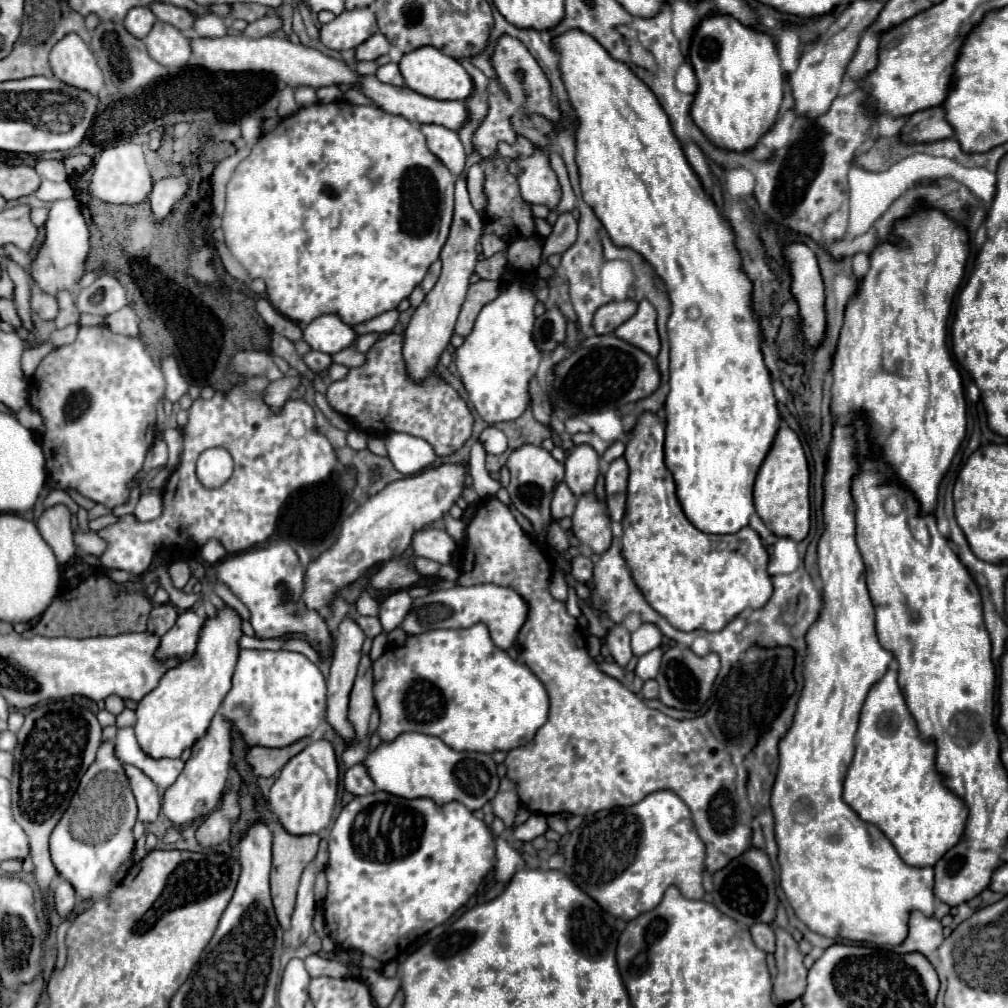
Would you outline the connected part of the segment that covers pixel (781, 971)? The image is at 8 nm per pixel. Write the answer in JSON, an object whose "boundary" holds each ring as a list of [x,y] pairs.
{"boundary":[[[774,927],[776,933],[776,969],[778,975],[774,979],[774,993],[782,1005],[798,999],[806,991],[806,975],[808,969],[804,967],[802,959],[804,953],[798,949],[798,943],[792,935],[780,927]]]}

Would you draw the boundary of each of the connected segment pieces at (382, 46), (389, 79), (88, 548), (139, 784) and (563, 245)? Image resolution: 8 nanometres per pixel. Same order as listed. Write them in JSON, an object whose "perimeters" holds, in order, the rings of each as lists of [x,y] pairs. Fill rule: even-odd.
{"perimeters":[[[[374,33],[370,39],[366,39],[362,45],[356,47],[356,59],[358,61],[372,61],[380,55],[386,55],[390,49],[388,39],[382,33]]],[[[396,63],[382,65],[382,67],[378,69],[376,77],[378,77],[380,81],[384,81],[384,83],[390,83],[390,85],[398,85],[398,87],[402,87],[402,85],[404,85],[404,79],[402,79],[400,69],[398,69],[398,65],[396,65]]],[[[76,531],[76,533],[74,533],[74,543],[76,543],[76,547],[82,549],[84,553],[96,555],[96,557],[100,557],[100,555],[104,553],[104,549],[106,549],[106,543],[104,543],[96,533],[92,533],[92,531],[86,531],[86,533]]],[[[124,765],[124,771],[130,779],[130,787],[132,787],[136,803],[138,803],[138,819],[144,821],[144,823],[154,821],[160,813],[158,787],[154,785],[154,781],[146,773],[142,773],[134,765]]],[[[560,213],[558,221],[554,223],[554,229],[552,229],[550,237],[544,243],[542,259],[546,259],[552,253],[564,253],[566,249],[570,249],[574,245],[576,237],[578,237],[576,219],[572,217],[572,213]]]]}

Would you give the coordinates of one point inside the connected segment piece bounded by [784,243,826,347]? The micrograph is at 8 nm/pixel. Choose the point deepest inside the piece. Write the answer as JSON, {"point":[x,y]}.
{"point":[807,286]}

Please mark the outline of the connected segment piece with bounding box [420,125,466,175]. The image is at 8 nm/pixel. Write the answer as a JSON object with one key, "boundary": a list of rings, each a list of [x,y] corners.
{"boundary":[[[422,125],[420,129],[428,141],[428,149],[450,169],[450,173],[462,175],[466,165],[466,153],[458,139],[458,133],[442,125]]]}

